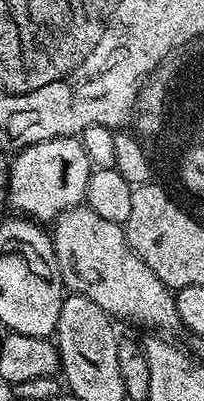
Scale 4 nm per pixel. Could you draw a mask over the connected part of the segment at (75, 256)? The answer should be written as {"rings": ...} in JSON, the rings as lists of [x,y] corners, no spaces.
{"rings":[[[81,203],[56,218],[50,236],[64,288],[69,294],[94,299],[109,317],[137,321],[148,331],[181,328],[175,292],[164,285],[146,263],[142,263],[130,247],[121,225],[102,219],[102,215]]]}

